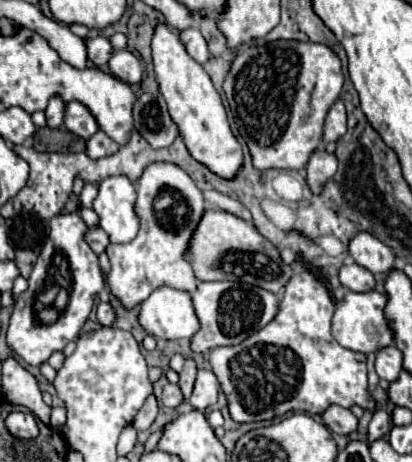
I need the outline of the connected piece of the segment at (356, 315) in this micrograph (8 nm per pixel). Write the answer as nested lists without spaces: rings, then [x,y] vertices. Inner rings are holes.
[[[347,291],[347,295],[341,301],[337,301],[335,315],[331,321],[331,333],[337,339],[337,343],[361,353],[375,353],[383,347],[389,347],[393,343],[393,331],[389,329],[389,321],[385,321],[385,301],[387,297],[377,291]]]

